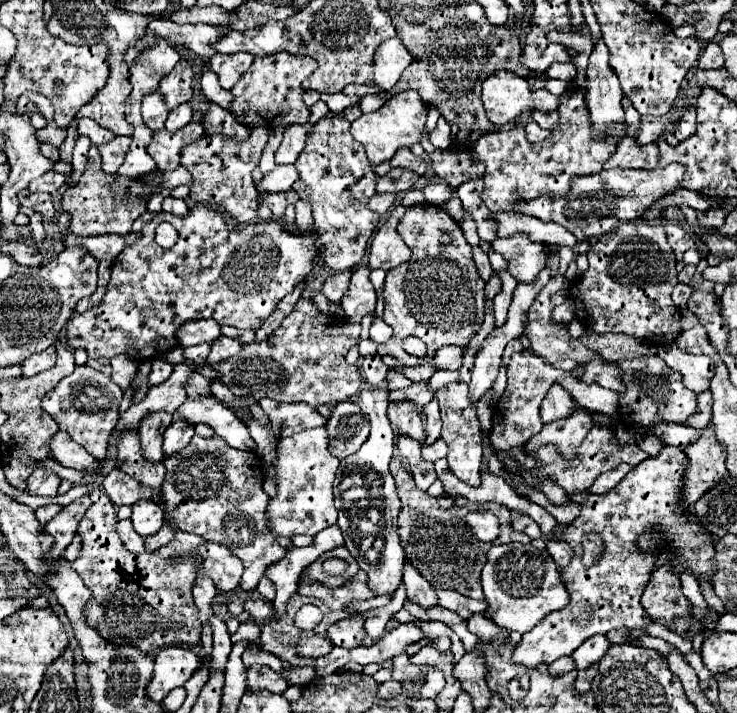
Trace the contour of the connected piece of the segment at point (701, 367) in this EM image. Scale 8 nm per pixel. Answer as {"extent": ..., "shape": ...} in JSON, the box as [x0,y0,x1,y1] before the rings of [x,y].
{"extent":[657,345,713,395],"shape":[[[663,345],[657,349],[657,355],[669,365],[669,369],[681,373],[683,385],[697,395],[709,389],[709,381],[713,377],[713,365],[703,355],[691,355],[673,345]]]}

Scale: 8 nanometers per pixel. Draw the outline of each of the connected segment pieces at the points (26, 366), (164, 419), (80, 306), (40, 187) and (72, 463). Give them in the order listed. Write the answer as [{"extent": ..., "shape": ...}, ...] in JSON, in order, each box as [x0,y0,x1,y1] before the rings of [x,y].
[{"extent":[23,347,55,377],"shape":[[[49,347],[41,353],[35,353],[23,363],[23,377],[33,377],[41,371],[47,371],[55,365],[55,347]]]},{"extent":[139,413,173,461],"shape":[[[149,413],[139,421],[139,435],[141,447],[147,461],[161,461],[163,459],[163,433],[171,425],[173,415],[169,413]]]},{"extent":[73,291,105,315],"shape":[[[103,291],[103,293],[99,293],[98,296],[95,295],[94,299],[90,299],[91,297],[87,297],[87,298],[80,300],[76,305],[73,315],[81,314],[87,309],[90,310],[90,308],[92,309],[93,307],[97,306],[98,303],[101,302],[101,299],[103,298],[104,294],[105,294],[105,291]]]},{"extent":[29,171,67,193],"shape":[[[49,171],[49,173],[43,173],[41,177],[33,179],[29,183],[29,191],[33,191],[33,193],[53,193],[59,187],[63,187],[65,181],[67,181],[67,175],[57,173],[57,171]]]},{"extent":[51,431,101,475],"shape":[[[59,431],[51,441],[51,455],[55,461],[69,469],[85,471],[89,475],[101,475],[101,465],[97,465],[95,457],[91,457],[79,443],[75,443],[69,433]]]}]

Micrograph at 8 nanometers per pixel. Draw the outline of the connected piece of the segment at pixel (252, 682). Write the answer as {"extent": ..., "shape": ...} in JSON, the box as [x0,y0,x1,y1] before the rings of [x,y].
{"extent":[247,665,287,695],"shape":[[[253,665],[247,669],[247,685],[253,691],[269,689],[271,693],[277,693],[277,695],[281,695],[287,689],[285,679],[265,665]]]}

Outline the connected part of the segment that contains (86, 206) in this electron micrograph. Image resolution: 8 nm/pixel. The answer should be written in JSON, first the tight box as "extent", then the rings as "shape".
{"extent":[63,145,191,237],"shape":[[[97,145],[89,149],[89,165],[81,177],[81,181],[63,193],[63,205],[73,213],[73,233],[79,237],[93,237],[93,235],[127,235],[133,229],[133,221],[147,211],[147,201],[153,193],[163,189],[173,189],[179,185],[191,185],[189,171],[179,165],[175,171],[163,173],[163,181],[159,187],[151,187],[139,179],[123,177],[123,175],[107,175],[101,169],[101,157]]]}

